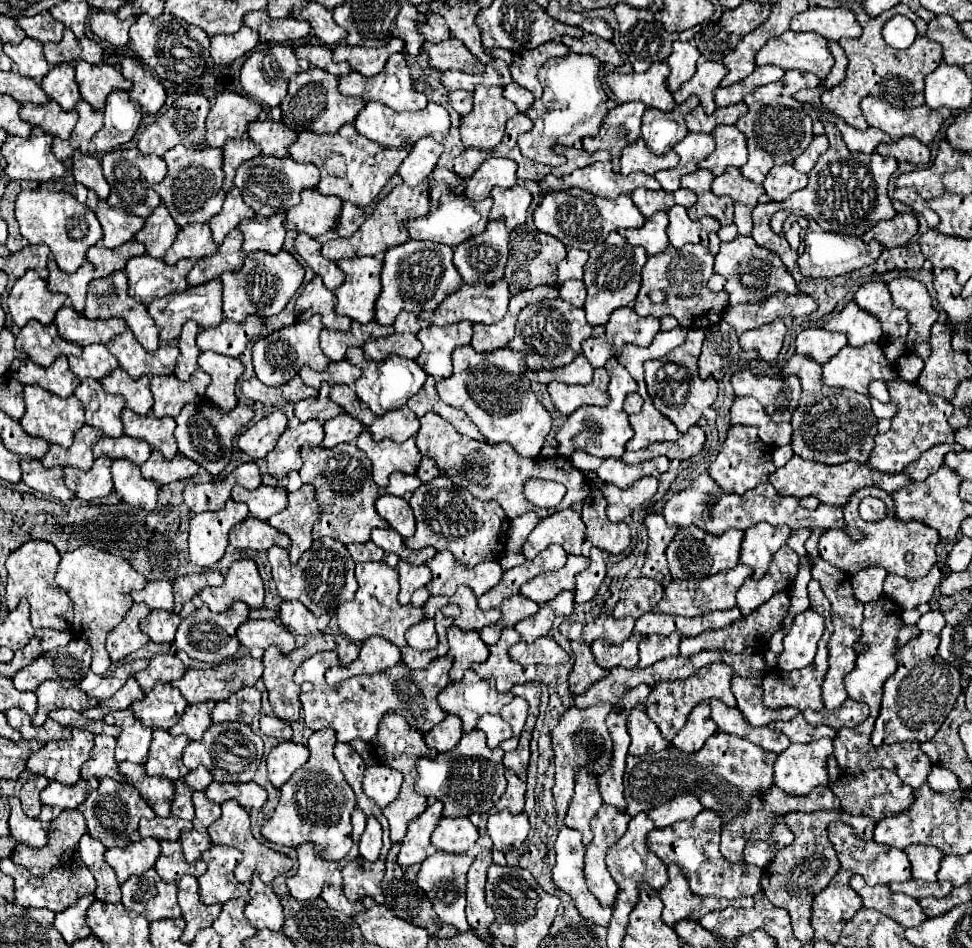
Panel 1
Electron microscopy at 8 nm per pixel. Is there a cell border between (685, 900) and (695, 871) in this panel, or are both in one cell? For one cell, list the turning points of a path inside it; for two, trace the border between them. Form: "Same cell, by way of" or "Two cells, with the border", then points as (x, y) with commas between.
Two cells, with the border (669, 864), (675, 863), (675, 865), (679, 866), (681, 873), (685, 875), (685, 879), (689, 882), (691, 891), (695, 895), (716, 897)

